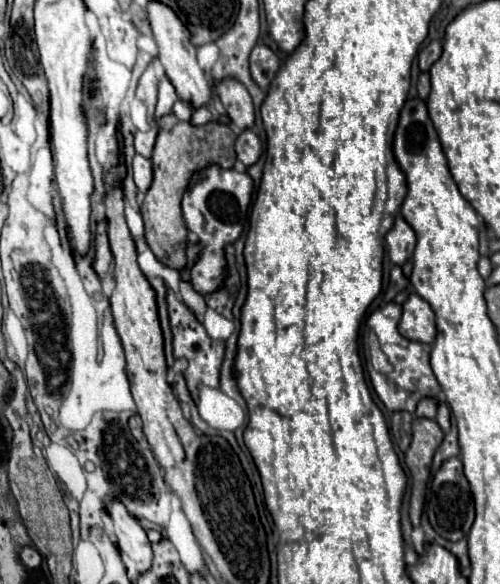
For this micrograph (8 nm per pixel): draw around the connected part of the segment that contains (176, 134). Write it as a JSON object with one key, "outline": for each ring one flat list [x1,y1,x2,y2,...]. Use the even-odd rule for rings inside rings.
{"outline":[[173,113,159,119,159,137,153,151,153,183,141,203,141,215,145,221,145,239,153,255,171,269,181,271,187,265,187,225,181,213,181,199,189,187,191,175,209,167,219,165,221,169,233,169,235,163,235,133,231,127,221,123,205,123,193,127,187,121,179,121]]}

